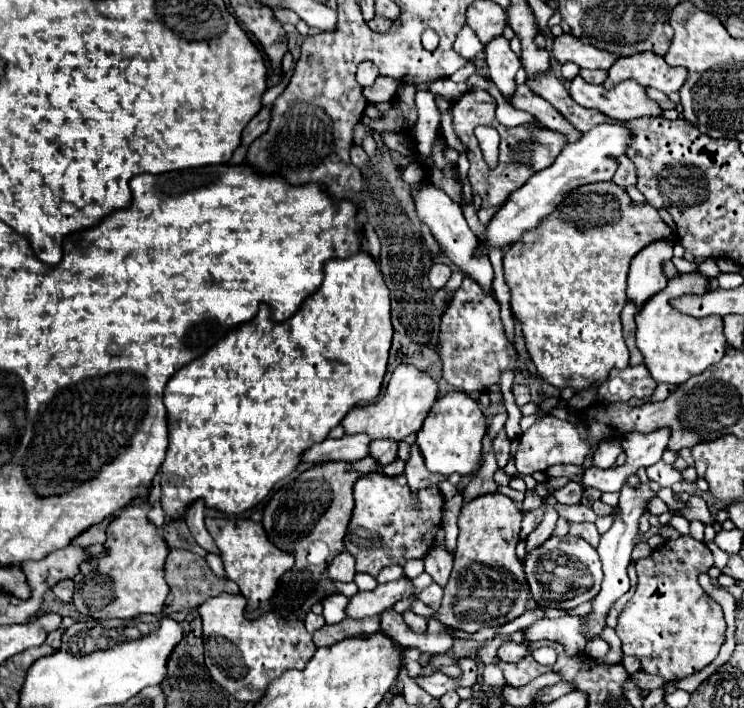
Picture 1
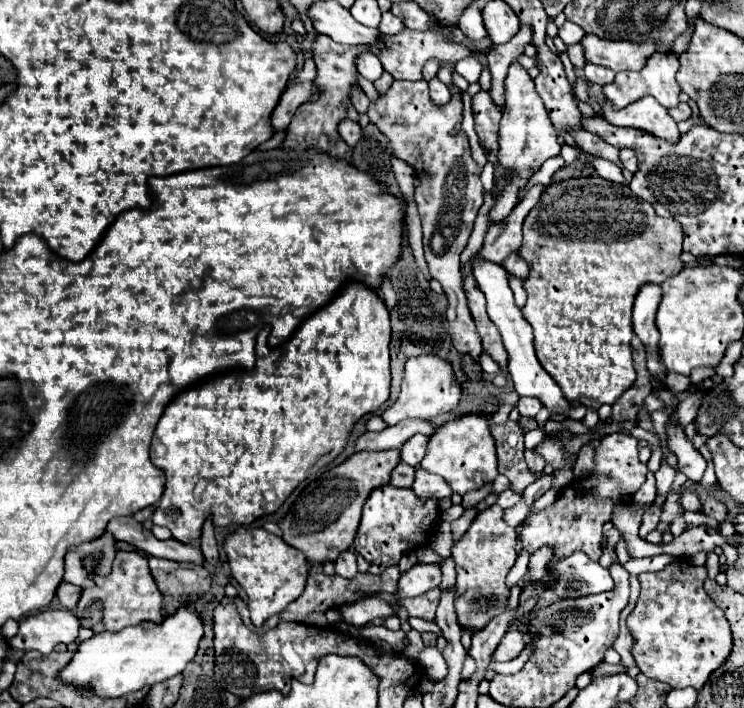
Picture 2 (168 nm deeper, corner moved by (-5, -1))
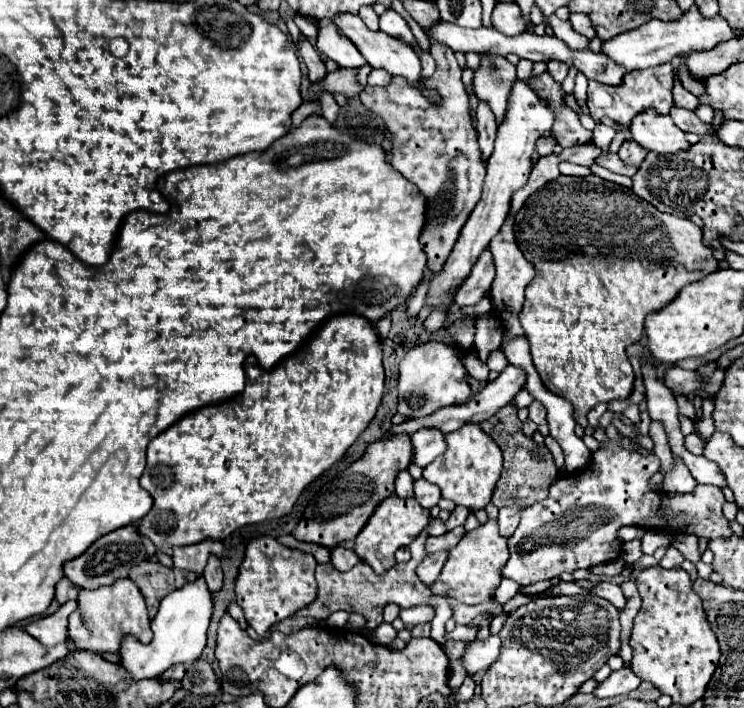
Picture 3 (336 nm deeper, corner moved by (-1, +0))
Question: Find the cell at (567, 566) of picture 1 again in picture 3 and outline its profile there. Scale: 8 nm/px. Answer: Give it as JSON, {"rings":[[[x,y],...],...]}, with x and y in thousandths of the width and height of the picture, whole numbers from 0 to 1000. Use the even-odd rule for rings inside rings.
{"rings":[[[808,821],[808,823],[800,826],[797,838],[800,838],[802,843],[810,843],[810,846],[816,846],[819,852],[824,852],[824,857],[829,857],[832,863],[840,857],[840,849],[843,849],[843,846],[840,846],[840,840],[837,840],[837,835],[835,835],[835,829],[832,829],[829,823]]]}

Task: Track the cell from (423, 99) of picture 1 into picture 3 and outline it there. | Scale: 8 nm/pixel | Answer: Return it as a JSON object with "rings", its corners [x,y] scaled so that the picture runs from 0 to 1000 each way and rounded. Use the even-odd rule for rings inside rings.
{"rings":[[[563,72],[563,83],[566,83],[566,95],[569,95],[569,109],[579,109],[585,103],[585,86],[574,72]]]}

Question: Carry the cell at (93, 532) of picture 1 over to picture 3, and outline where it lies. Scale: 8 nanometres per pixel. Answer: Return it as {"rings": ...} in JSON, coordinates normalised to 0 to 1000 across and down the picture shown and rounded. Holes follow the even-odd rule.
{"rings":[[[276,764],[265,770],[251,770],[251,773],[235,773],[233,795],[238,804],[249,804],[249,806],[259,806],[270,812],[281,787],[284,784],[300,787],[300,775],[302,773],[297,764]]]}

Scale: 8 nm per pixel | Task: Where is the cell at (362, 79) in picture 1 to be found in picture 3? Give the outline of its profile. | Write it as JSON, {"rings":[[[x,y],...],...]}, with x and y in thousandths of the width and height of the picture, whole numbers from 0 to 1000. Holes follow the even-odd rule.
{"rings":[[[429,27],[429,49],[423,66],[429,75],[448,83],[456,95],[480,97],[491,92],[488,78],[480,72],[480,66],[474,66],[469,55],[464,55],[464,49],[458,49],[458,44],[453,44],[453,35],[445,27]]]}

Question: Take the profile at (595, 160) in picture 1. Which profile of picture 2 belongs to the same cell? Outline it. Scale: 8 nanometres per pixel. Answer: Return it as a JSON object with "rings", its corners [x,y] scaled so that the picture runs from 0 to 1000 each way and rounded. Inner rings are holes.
{"rings":[[[781,215],[778,223],[776,223],[770,232],[762,232],[762,234],[757,234],[751,243],[743,246],[741,260],[757,257],[757,254],[767,254],[767,251],[781,251],[781,249],[797,249],[797,246],[800,246],[800,234],[797,234],[797,226],[800,226],[800,223],[805,223],[805,220]]]}

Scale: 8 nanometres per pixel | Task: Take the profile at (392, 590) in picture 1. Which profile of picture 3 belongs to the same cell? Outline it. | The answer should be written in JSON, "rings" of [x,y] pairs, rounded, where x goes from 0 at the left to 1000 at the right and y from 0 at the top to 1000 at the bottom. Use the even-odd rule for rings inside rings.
{"rings":[[[590,778],[590,781],[574,784],[574,787],[566,792],[566,798],[560,801],[563,818],[566,818],[571,826],[582,826],[582,823],[587,821],[590,809],[593,809],[598,792],[601,792],[601,778]]]}

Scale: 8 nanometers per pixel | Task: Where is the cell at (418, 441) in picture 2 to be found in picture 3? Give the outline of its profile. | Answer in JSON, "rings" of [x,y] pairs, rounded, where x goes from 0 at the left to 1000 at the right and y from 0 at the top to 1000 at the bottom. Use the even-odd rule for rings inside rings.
{"rings":[[[566,603],[552,614],[552,623],[558,634],[555,654],[560,654],[563,660],[574,660],[577,654],[582,654],[593,640],[598,640],[601,631],[598,614],[587,609],[587,603]]]}

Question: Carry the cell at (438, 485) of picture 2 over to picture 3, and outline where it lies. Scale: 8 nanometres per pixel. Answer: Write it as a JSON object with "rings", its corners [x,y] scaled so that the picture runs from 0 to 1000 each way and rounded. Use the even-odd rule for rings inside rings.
{"rings":[[[563,677],[563,679],[558,679],[558,705],[566,710],[566,716],[579,719],[593,705],[593,694],[587,691],[587,685],[577,682],[574,677]]]}

